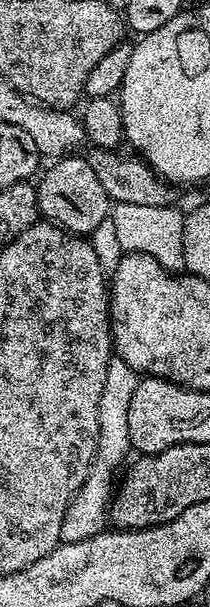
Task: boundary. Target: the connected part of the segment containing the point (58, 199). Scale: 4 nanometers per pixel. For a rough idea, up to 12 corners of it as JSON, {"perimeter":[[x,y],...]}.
{"perimeter":[[60,157],[38,183],[40,214],[91,236],[110,200],[88,159]]}

